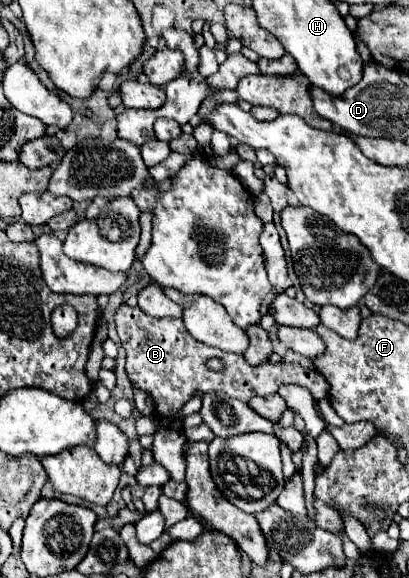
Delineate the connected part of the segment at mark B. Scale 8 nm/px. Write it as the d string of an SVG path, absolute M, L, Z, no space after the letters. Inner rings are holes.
M127 304L117 308L115 314L117 334L127 352L127 374L133 386L147 392L155 406L155 416L167 420L171 430L183 428L181 408L195 392L225 392L233 398L249 402L253 396L269 396L279 390L283 384L299 384L305 386L315 400L327 398L329 384L327 380L313 368L307 370L297 362L267 362L259 368L249 366L241 354L229 354L219 348L211 348L197 340L191 340L181 318L153 318L139 310L139 306L131 308ZM209 358L219 358L223 362L221 372L213 372L205 366Z

